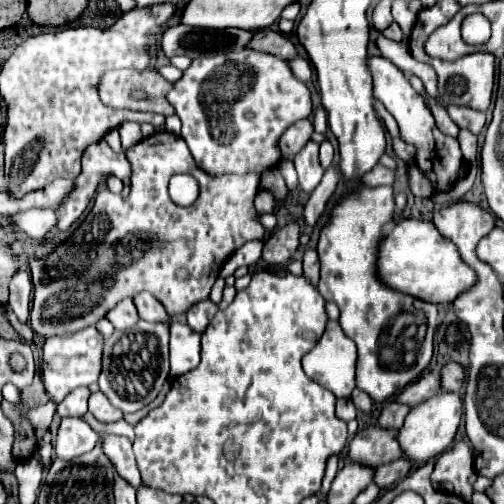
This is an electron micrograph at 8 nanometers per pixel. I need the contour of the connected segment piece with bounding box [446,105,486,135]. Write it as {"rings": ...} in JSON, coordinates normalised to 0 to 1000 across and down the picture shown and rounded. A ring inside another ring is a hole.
{"rings":[[[885,208],[889,228],[913,248],[933,256],[940,268],[948,268],[960,256],[964,244],[964,228],[956,220],[940,220],[933,212],[909,212],[909,208]]]}

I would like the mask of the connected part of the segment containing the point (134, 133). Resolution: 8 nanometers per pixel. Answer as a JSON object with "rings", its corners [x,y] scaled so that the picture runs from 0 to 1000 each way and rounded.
{"rings":[[[246,244],[238,248],[238,272],[242,272],[242,284],[246,284],[246,296],[254,296],[258,288],[274,284],[282,276],[282,264],[278,264],[278,248],[274,244]]]}

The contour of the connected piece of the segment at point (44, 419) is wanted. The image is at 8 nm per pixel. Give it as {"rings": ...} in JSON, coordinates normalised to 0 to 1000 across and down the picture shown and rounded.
{"rings":[[[95,796],[91,804],[71,808],[71,812],[60,812],[60,815],[52,815],[48,823],[60,831],[60,839],[63,839],[71,851],[95,851],[99,839],[103,839],[107,815],[111,815],[111,800],[107,800],[107,796]]]}

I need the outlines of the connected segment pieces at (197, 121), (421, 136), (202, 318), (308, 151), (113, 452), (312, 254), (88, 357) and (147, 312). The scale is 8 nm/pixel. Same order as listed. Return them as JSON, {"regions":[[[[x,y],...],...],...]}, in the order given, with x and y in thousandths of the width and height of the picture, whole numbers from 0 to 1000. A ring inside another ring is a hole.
{"regions":[[[[500,97],[385,117],[381,129],[365,141],[365,149],[341,169],[329,196],[349,216],[349,228],[361,240],[361,276],[369,280],[389,327],[413,347],[492,339],[524,343],[532,331],[556,319],[556,300],[548,296],[548,284],[563,256],[591,236],[607,236],[619,224],[615,181],[599,161],[579,149],[571,125],[536,105],[516,105]],[[448,121],[492,129],[500,137],[500,173],[440,173],[440,129]]],[[[734,113],[730,129],[734,129],[738,157],[742,157],[742,192],[754,196],[762,204],[762,212],[770,216],[770,224],[786,236],[790,256],[794,256],[794,276],[806,284],[817,284],[825,292],[825,323],[841,339],[841,347],[853,355],[861,379],[893,383],[905,371],[905,363],[913,359],[913,335],[921,327],[909,280],[901,272],[881,268],[865,252],[861,232],[849,220],[841,196],[813,173],[810,157],[786,129],[778,129],[762,113]]],[[[417,593],[393,597],[389,605],[381,605],[381,613],[373,613],[373,645],[385,657],[401,661],[421,637],[421,629],[429,625],[429,617],[433,617],[433,605],[425,605]]],[[[611,280],[583,315],[583,327],[591,339],[591,367],[603,383],[619,383],[643,347],[643,335],[631,323],[631,292],[635,284]]],[[[198,859],[198,875],[202,875],[202,891],[206,891],[210,907],[226,919],[238,946],[246,946],[258,962],[274,966],[282,958],[282,950],[278,950],[278,935],[266,915],[262,879],[250,867],[210,863],[210,859]]],[[[611,494],[611,498],[603,502],[599,534],[603,534],[603,550],[611,550],[611,558],[619,558],[619,565],[631,565],[631,538],[635,538],[635,522],[631,522],[627,494]]],[[[175,649],[131,669],[95,669],[87,677],[79,736],[83,736],[83,764],[99,792],[119,800],[143,772],[163,764],[183,764],[194,756],[202,681],[206,669],[190,657],[190,649]]],[[[274,581],[262,589],[266,605],[270,605],[270,617],[278,621],[278,633],[290,633],[290,637],[337,637],[337,629],[329,625],[325,609],[317,597],[310,597],[298,581]]]]}

